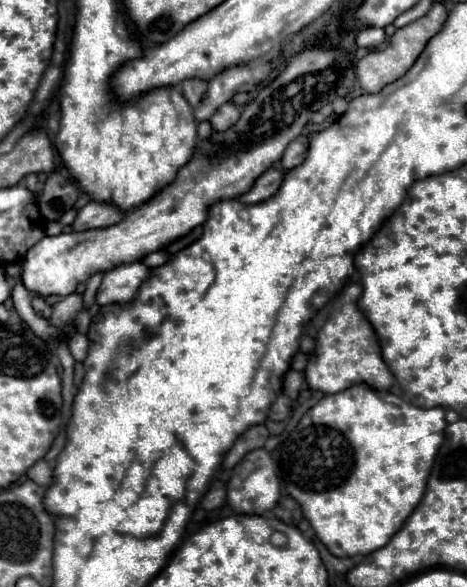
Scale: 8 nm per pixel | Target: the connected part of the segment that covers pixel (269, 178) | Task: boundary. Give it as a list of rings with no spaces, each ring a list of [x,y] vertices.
[[[270,167],[266,173],[262,173],[262,177],[258,177],[258,181],[254,181],[254,185],[248,193],[242,193],[238,197],[238,201],[252,205],[252,203],[260,203],[264,199],[270,199],[278,191],[278,187],[282,185],[282,177],[284,177],[282,171],[278,171],[276,167]]]

